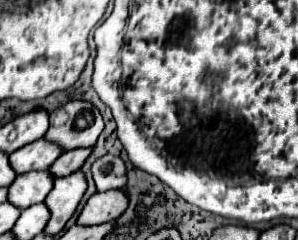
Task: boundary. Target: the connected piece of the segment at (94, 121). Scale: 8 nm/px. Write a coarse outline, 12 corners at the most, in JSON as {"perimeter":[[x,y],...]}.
{"perimeter":[[69,101],[49,115],[43,139],[61,151],[93,147],[103,131],[89,101]]}

